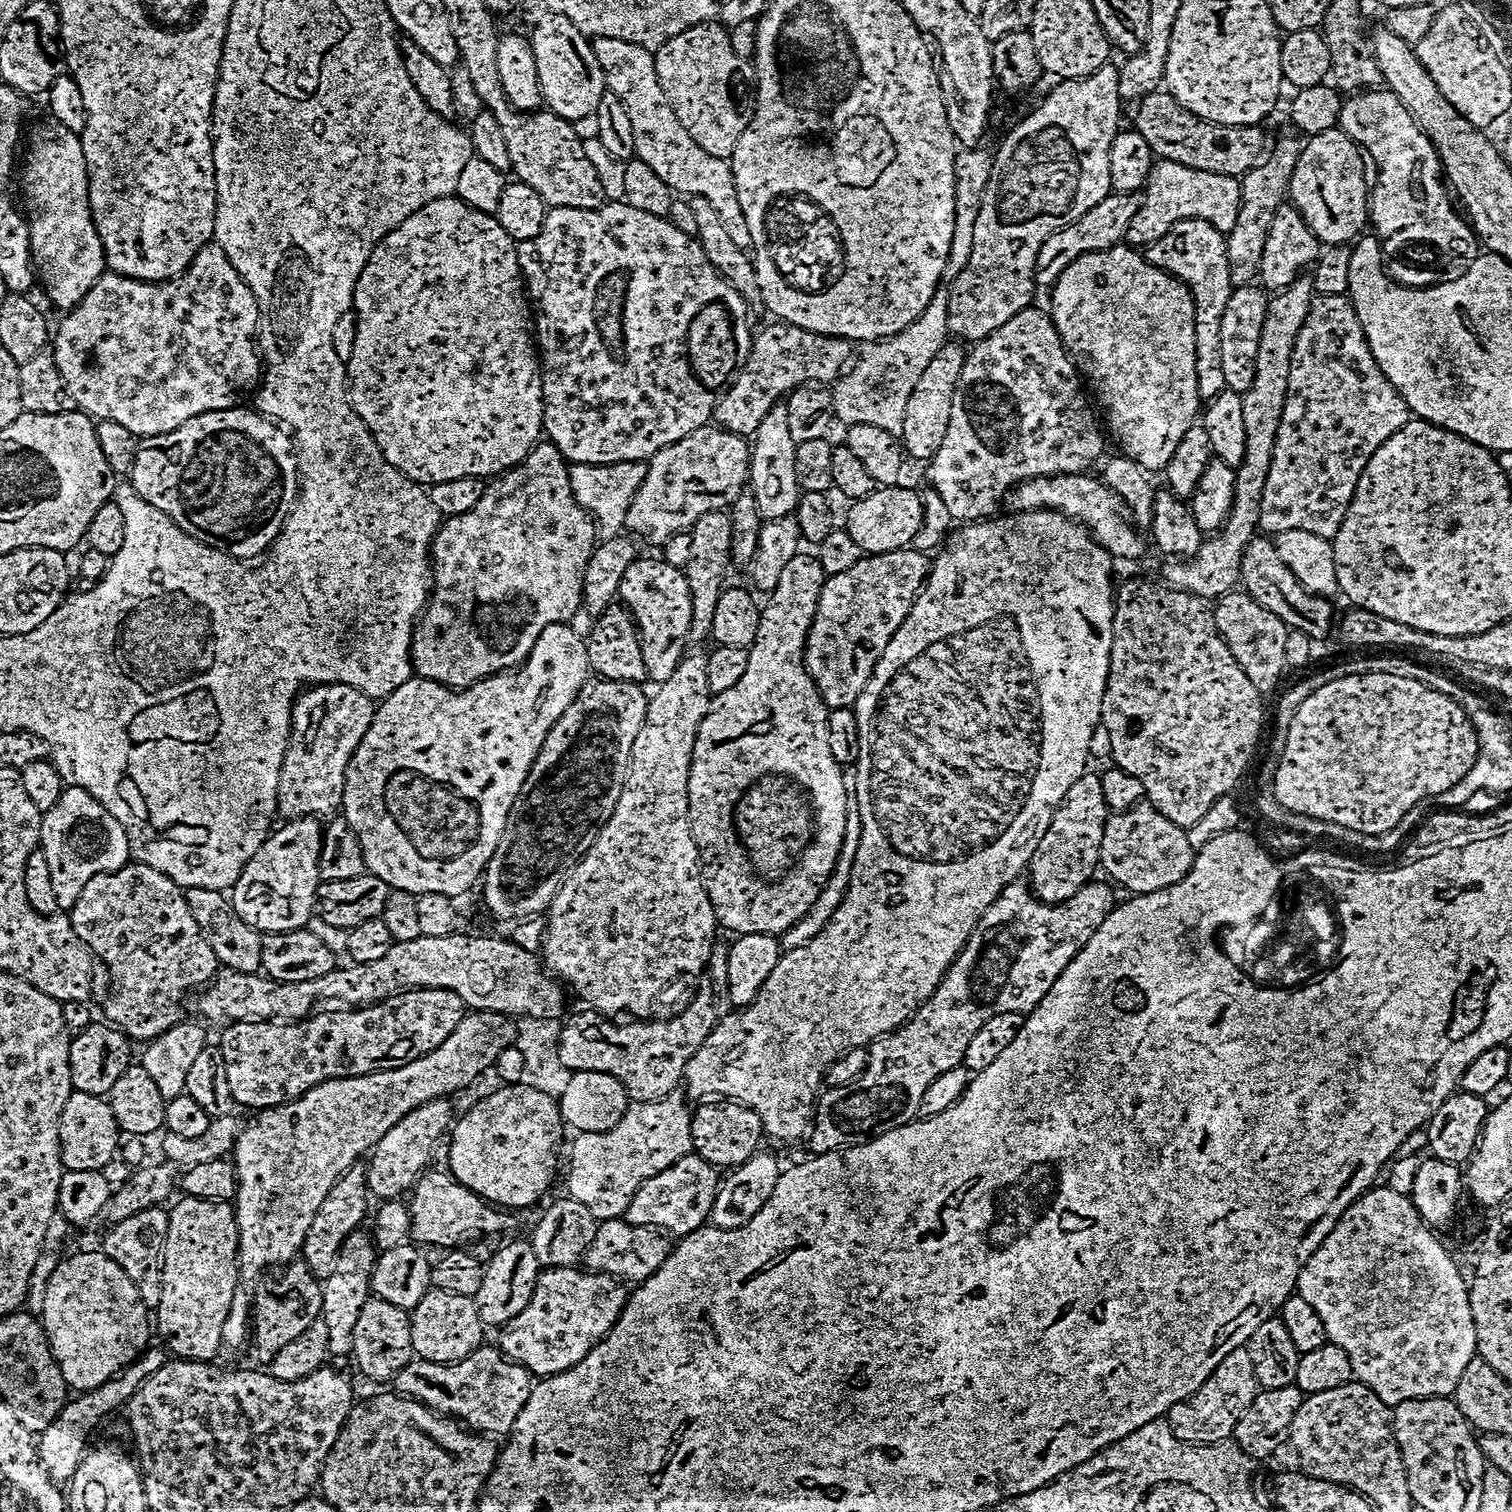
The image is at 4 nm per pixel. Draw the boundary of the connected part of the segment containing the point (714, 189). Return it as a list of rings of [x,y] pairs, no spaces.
[[[601,36],[592,40],[592,49],[594,58],[598,58],[598,66],[602,66],[604,71],[607,91],[617,96],[622,106],[626,106],[630,126],[634,126],[635,159],[646,162],[646,166],[650,166],[650,170],[654,170],[654,174],[658,174],[658,178],[662,178],[673,193],[688,198],[706,198],[706,202],[718,210],[718,218],[722,218],[722,227],[730,234],[731,240],[742,249],[751,249],[750,230],[746,226],[746,214],[742,214],[742,206],[738,203],[732,165],[714,154],[706,154],[706,150],[702,150],[702,146],[686,134],[686,126],[678,122],[658,82],[653,49],[643,48],[634,42],[622,42],[622,38]]]

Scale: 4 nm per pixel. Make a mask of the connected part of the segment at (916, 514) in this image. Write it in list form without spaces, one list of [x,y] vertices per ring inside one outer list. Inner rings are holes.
[[[877,487],[866,498],[855,501],[848,512],[846,531],[858,542],[861,553],[893,552],[911,545],[912,539],[924,524],[924,501],[921,493],[912,488]]]

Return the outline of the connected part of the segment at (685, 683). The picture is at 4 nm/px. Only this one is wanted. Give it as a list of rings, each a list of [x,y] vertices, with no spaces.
[[[705,653],[685,655],[680,665],[651,693],[646,710],[646,718],[642,730],[638,730],[638,738],[634,738],[632,747],[632,760],[628,764],[628,777],[622,786],[622,794],[618,794],[618,802],[610,814],[610,818],[602,826],[602,830],[596,835],[596,841],[590,846],[590,850],[573,863],[570,871],[565,875],[564,881],[556,891],[552,904],[548,907],[546,919],[548,919],[548,937],[544,940],[544,952],[542,960],[549,973],[555,974],[565,985],[570,986],[585,1000],[589,1009],[601,1014],[616,1014],[612,1012],[624,1012],[627,1008],[636,1008],[639,1004],[648,1004],[671,980],[684,976],[687,972],[700,972],[708,964],[712,956],[712,943],[718,933],[718,921],[714,914],[714,906],[708,897],[708,887],[704,884],[704,874],[700,867],[700,851],[692,837],[692,827],[688,817],[688,775],[692,765],[692,751],[698,734],[698,726],[702,718],[707,714],[713,693],[708,681],[708,656]]]

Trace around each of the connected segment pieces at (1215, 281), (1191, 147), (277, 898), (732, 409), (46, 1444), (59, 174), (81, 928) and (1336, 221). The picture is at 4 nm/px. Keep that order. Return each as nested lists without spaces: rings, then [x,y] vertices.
[[[1183,220],[1182,222],[1174,222],[1174,226],[1170,226],[1170,230],[1166,230],[1166,234],[1162,234],[1162,238],[1158,238],[1158,242],[1147,245],[1146,248],[1146,258],[1150,263],[1152,263],[1155,268],[1161,268],[1163,272],[1169,272],[1176,279],[1181,280],[1184,285],[1190,290],[1192,295],[1192,301],[1196,309],[1194,310],[1194,374],[1196,375],[1196,389],[1200,395],[1200,400],[1207,402],[1213,400],[1217,394],[1225,391],[1224,383],[1226,382],[1226,377],[1222,374],[1222,345],[1218,339],[1218,333],[1222,330],[1222,314],[1226,314],[1226,302],[1230,302],[1230,294],[1232,293],[1233,287],[1230,282],[1230,262],[1226,258],[1226,246],[1228,241],[1226,239],[1225,233],[1220,232],[1214,227],[1210,222],[1205,220]]]
[[[1167,90],[1149,92],[1138,103],[1134,130],[1149,143],[1159,159],[1178,162],[1191,169],[1237,178],[1258,166],[1268,156],[1270,142],[1261,125],[1212,123],[1203,119],[1178,102]]]
[[[303,816],[297,820],[281,823],[281,828],[269,831],[267,838],[258,846],[254,858],[246,862],[242,874],[230,889],[230,899],[238,918],[246,922],[255,932],[289,932],[307,925],[308,919],[314,915],[316,907],[316,891],[321,884],[318,874],[318,858],[322,850],[324,830],[321,821],[314,816]]]
[[[768,323],[772,324],[755,333],[748,360],[716,403],[715,423],[726,431],[745,438],[751,437],[758,430],[758,422],[766,418],[766,410],[781,403],[793,388],[809,382],[816,386],[831,385],[853,359],[854,344],[851,340],[843,340],[841,336],[813,334],[810,330],[802,330],[793,324]]]
[[[160,1346],[155,1347],[145,1347],[131,1364],[120,1369],[106,1382],[102,1382],[102,1386],[73,1395],[73,1400],[71,1397],[65,1403],[54,1418],[54,1422],[50,1422],[50,1426],[46,1426],[43,1432],[39,1433],[36,1453],[51,1480],[67,1482],[72,1479],[74,1470],[86,1451],[86,1445],[89,1443],[87,1440],[91,1438],[92,1431],[99,1426],[100,1419],[110,1415],[115,1408],[116,1411],[123,1409],[129,1398],[140,1389],[142,1382],[146,1382],[146,1378],[150,1378],[150,1374],[154,1374],[154,1370],[158,1370],[164,1365],[165,1349]]]
[[[47,122],[32,132],[28,140],[28,153],[23,153],[24,169],[19,169],[20,188],[24,191],[26,212],[26,235],[31,263],[35,275],[44,283],[44,292],[52,299],[56,308],[71,310],[77,302],[94,286],[94,282],[106,271],[104,248],[96,234],[92,222],[92,211],[88,205],[88,173],[84,166],[84,155],[80,145],[80,137],[75,132],[60,127],[55,122]]]
[[[129,862],[116,872],[100,872],[90,878],[70,909],[70,919],[74,934],[91,950],[102,968],[104,963],[112,983],[112,993],[104,1004],[103,1019],[119,1028],[129,1041],[147,1042],[181,1023],[185,1019],[184,995],[191,988],[203,989],[218,971],[214,950],[210,950],[206,938],[202,938],[180,885],[145,864]]]
[[[1338,126],[1307,137],[1301,147],[1288,196],[1321,245],[1348,244],[1365,231],[1370,220],[1370,180],[1364,177],[1364,164],[1360,145]]]

